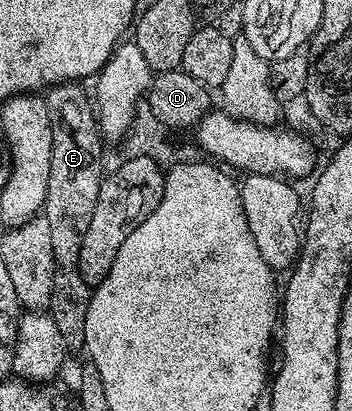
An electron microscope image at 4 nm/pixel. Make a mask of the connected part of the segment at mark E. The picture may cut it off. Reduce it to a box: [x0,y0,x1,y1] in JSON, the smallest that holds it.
[43,82,103,350]

